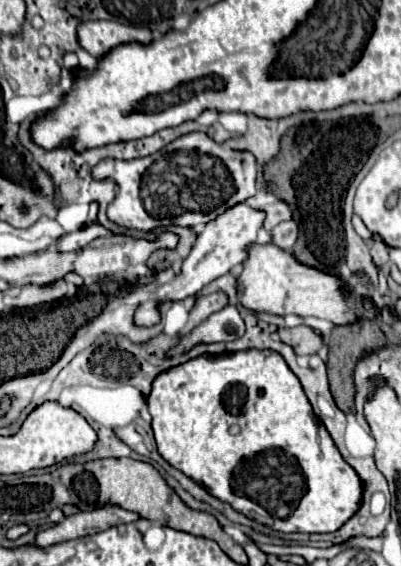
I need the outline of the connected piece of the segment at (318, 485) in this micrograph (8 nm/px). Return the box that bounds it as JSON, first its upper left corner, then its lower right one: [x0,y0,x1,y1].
[147,349,363,533]

